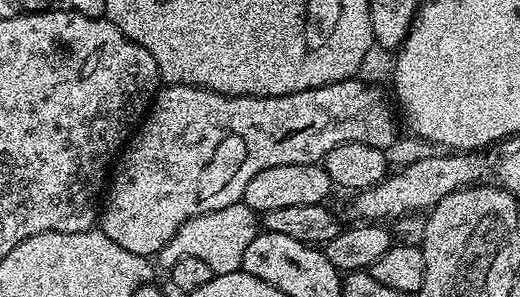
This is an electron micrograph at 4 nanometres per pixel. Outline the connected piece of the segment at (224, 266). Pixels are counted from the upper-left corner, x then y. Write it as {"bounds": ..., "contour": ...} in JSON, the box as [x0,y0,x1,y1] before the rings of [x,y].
{"bounds":[158,202,258,275],"contour":[[[238,202],[233,207],[211,211],[183,223],[178,233],[174,233],[171,241],[160,251],[158,262],[164,266],[164,269],[169,269],[180,258],[198,257],[199,260],[206,261],[206,264],[210,265],[214,275],[234,273],[241,270],[242,257],[250,241],[254,241],[256,234],[258,234],[257,212],[245,207],[243,202]]]}

